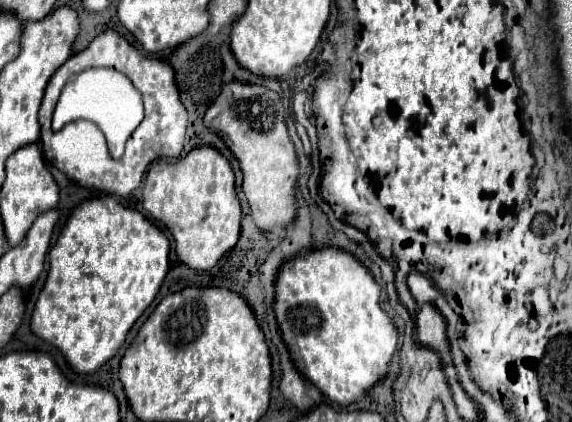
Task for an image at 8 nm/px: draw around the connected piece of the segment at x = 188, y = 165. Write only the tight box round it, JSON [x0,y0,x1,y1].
[143,145,243,271]

